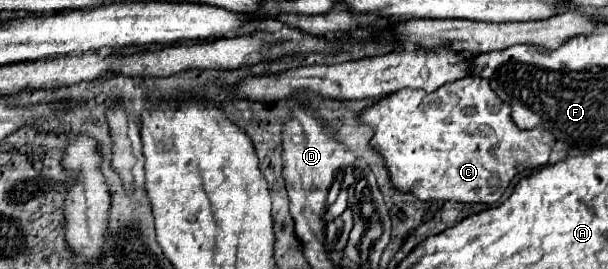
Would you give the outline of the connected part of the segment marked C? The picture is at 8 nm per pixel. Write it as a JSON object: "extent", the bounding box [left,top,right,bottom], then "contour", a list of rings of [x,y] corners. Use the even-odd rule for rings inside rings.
{"extent":[361,76,555,204],"contour":[[[467,76],[463,80],[441,86],[427,94],[423,90],[399,90],[361,112],[361,120],[375,128],[371,146],[385,158],[391,182],[401,192],[411,192],[419,200],[455,200],[495,204],[511,180],[525,172],[547,164],[555,136],[545,128],[519,130],[511,118],[511,108],[489,86],[489,80]]]}

